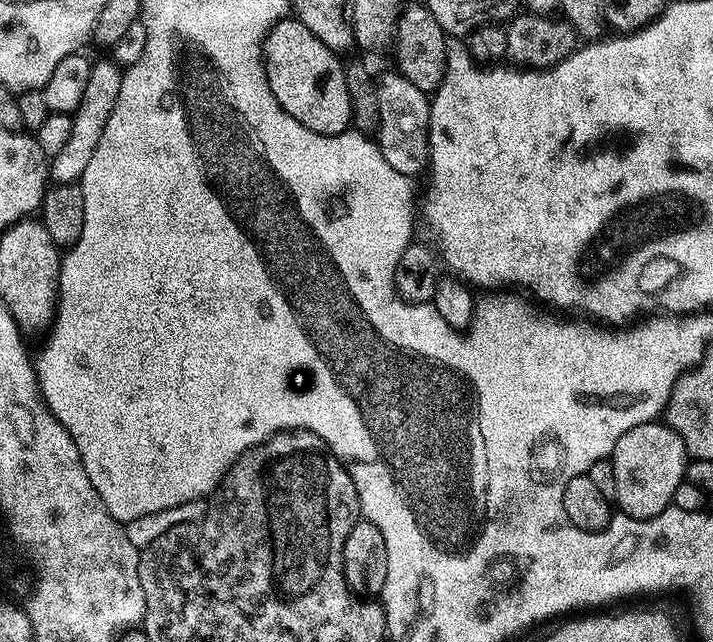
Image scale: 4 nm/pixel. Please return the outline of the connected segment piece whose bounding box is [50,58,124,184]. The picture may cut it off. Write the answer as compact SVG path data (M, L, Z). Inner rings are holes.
M111 58L97 59L93 63L90 78L86 81L86 90L82 93L82 102L78 102L78 110L71 113L70 138L66 141L66 146L62 146L62 150L58 150L58 154L50 160L50 176L56 184L75 184L86 170L86 165L102 138L102 130L106 130L106 122L110 122L110 114L116 112L118 90L124 88L123 77L120 65Z

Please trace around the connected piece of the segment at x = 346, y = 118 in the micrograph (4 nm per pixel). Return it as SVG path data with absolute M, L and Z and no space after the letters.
M295 18L279 20L264 39L264 69L270 82L270 90L274 90L274 98L302 126L314 130L318 136L339 136L349 131L352 123L352 107L350 94L346 90L345 61L326 42L318 39L318 34L310 30L302 21Z

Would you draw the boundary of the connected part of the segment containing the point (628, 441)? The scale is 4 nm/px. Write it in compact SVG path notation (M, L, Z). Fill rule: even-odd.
M653 422L626 430L610 459L614 466L615 507L619 511L621 508L628 520L654 520L673 507L674 490L686 478L690 457L684 439L673 428Z

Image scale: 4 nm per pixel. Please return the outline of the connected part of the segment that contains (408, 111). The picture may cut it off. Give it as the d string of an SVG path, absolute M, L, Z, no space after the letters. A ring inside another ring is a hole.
M391 70L376 81L378 90L378 114L380 115L380 130L378 143L380 158L390 162L398 174L412 178L420 171L429 167L428 159L428 123L430 122L429 93L418 90L414 82L410 82L399 71Z

